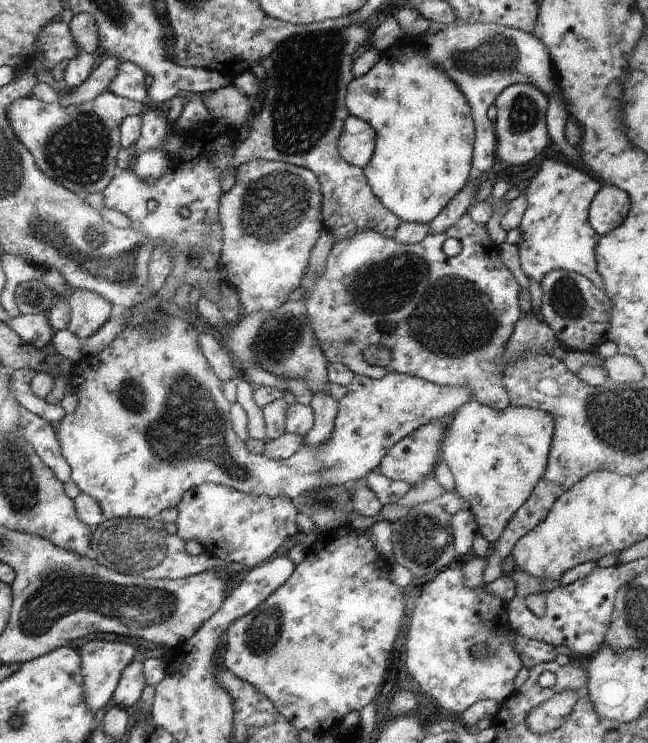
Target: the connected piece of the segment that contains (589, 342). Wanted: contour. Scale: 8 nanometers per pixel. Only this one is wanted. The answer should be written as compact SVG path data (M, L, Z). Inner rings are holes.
M552 271L541 283L541 320L555 334L565 349L596 352L608 341L613 302L604 290L594 286L584 275L568 271Z

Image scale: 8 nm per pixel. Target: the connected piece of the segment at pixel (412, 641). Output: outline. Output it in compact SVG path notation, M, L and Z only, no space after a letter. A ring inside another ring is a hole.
M448 566L446 569L435 574L433 577L426 579L426 583L423 586L420 597L417 598L415 602L415 607L413 613L407 617L409 623L409 629L406 637L406 668L408 669L409 674L411 674L418 684L420 684L421 692L424 695L430 694L433 700L436 700L437 707L442 706L454 714L462 714L469 706L472 706L474 703L481 701L483 703L495 703L497 705L503 703L507 698L510 698L510 695L514 692L514 678L516 674L520 672L520 669L523 667L523 662L520 660L518 653L514 651L514 646L512 645L512 640L510 637L514 634L514 630L511 628L510 623L506 622L508 606L507 602L504 599L500 599L493 595L492 593L486 590L485 584L477 588L470 588L464 583L464 576L460 568L454 568ZM476 642L485 642L490 646L490 652L488 656L484 659L477 659L471 654L471 646L474 646Z

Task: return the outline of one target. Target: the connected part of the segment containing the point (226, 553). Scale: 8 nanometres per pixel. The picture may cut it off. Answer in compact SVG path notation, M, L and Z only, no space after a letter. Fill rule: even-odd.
M205 484L197 486L184 493L182 500L177 504L178 516L176 528L178 538L185 543L196 540L203 544L204 552L209 553L225 561L242 563L248 568L254 568L263 562L269 561L272 554L284 544L285 538L299 536L301 531L296 525L298 511L296 503L285 496L270 498L266 495L249 495L226 485Z

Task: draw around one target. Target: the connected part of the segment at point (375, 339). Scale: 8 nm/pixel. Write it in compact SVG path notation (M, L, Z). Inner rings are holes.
M469 211L448 230L428 233L418 244L405 245L374 231L337 243L326 259L323 275L309 291L306 300L317 345L328 362L343 364L355 375L381 379L390 373L402 373L441 387L467 383L473 393L472 400L497 411L508 408L508 393L502 378L495 377L495 373L516 323L522 318L523 307L519 300L521 286L512 271L504 266L500 251L488 235L486 225L472 220ZM448 238L456 238L462 244L458 255L450 257L442 251L442 245ZM370 346L390 350L387 367L372 366L366 362L363 354Z

